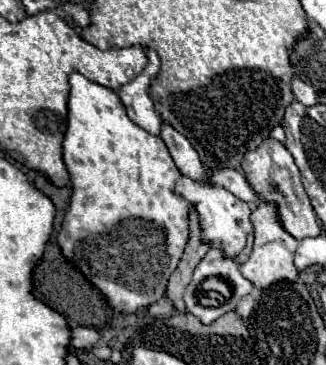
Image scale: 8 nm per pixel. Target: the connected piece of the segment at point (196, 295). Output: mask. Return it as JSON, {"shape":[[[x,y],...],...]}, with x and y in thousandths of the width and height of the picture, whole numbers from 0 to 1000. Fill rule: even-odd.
{"shape":[[[650,677],[626,710],[607,721],[601,742],[595,742],[595,759],[589,770],[577,775],[571,797],[564,797],[564,830],[571,830],[571,852],[583,852],[595,868],[607,868],[620,885],[650,885],[656,874],[669,874],[675,863],[699,858],[699,852],[718,852],[724,830],[736,814],[761,808],[773,797],[773,775],[761,775],[736,742],[730,742],[730,721],[724,715],[706,715],[706,710],[681,710],[675,688],[663,688],[663,677]],[[675,770],[699,775],[706,786],[706,808],[681,808],[681,792],[675,792]]]}

